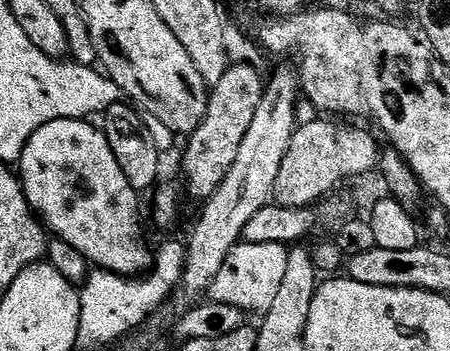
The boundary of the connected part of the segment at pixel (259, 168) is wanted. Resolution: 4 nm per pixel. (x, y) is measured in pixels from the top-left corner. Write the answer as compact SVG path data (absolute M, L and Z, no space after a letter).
M278 70L274 79L265 83L262 103L256 108L252 128L248 128L248 136L244 136L244 144L240 144L240 152L236 152L236 164L232 164L228 176L214 195L205 199L203 206L206 207L190 234L190 246L185 247L186 268L182 284L172 298L179 311L189 310L209 291L220 268L224 268L224 260L228 260L232 248L242 241L248 220L252 220L260 208L271 205L276 176L280 176L280 164L284 164L284 156L300 122L298 98L300 102L300 78L295 71L293 74L290 70Z

